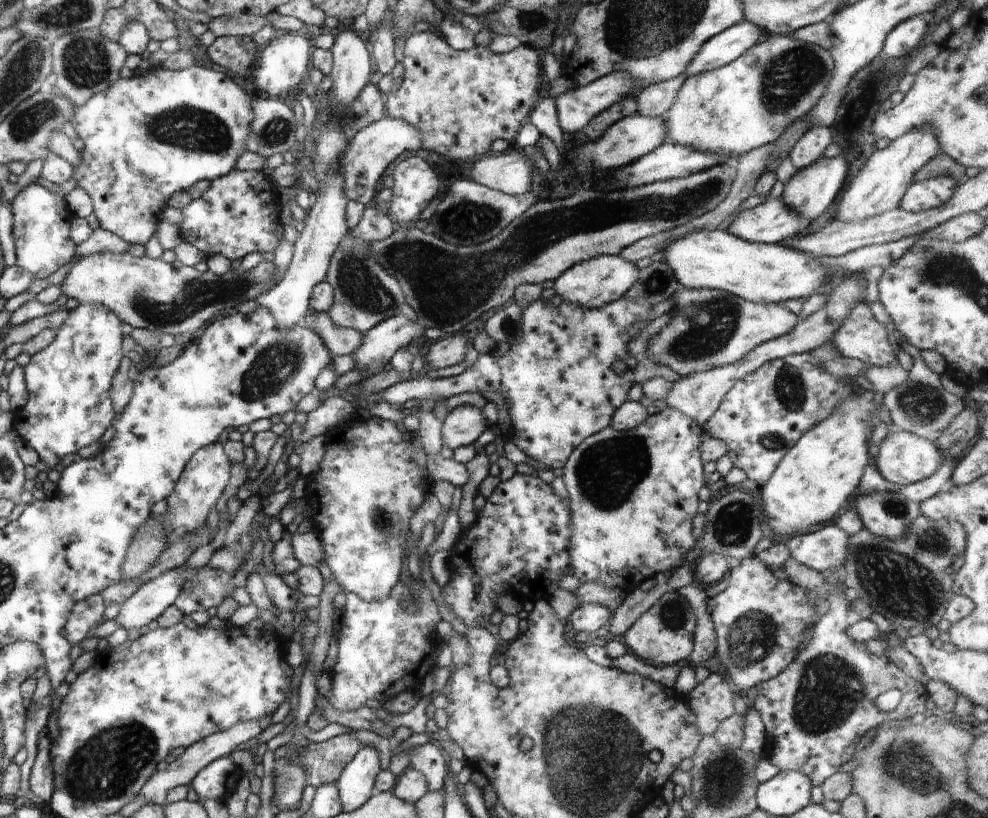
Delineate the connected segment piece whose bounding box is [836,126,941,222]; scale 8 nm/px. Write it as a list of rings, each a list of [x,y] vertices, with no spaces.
[[[924,126],[924,128],[914,128],[906,132],[906,135],[892,140],[884,149],[876,149],[874,154],[868,158],[866,166],[844,192],[836,217],[839,220],[848,220],[848,222],[862,222],[870,216],[894,210],[900,205],[900,200],[904,197],[908,186],[911,186],[914,174],[924,164],[927,164],[928,160],[941,152],[939,146],[934,130]]]

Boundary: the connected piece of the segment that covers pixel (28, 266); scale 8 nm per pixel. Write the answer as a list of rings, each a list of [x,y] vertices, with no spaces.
[[[34,183],[24,186],[11,204],[16,265],[32,272],[35,279],[50,277],[68,264],[76,252],[76,245],[69,236],[73,215],[67,208],[65,198]]]

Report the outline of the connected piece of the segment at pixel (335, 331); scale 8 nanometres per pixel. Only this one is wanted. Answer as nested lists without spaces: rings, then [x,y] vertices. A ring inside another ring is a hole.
[[[312,312],[302,318],[302,324],[316,332],[333,357],[352,355],[364,340],[364,334],[352,328],[338,326],[326,312]]]

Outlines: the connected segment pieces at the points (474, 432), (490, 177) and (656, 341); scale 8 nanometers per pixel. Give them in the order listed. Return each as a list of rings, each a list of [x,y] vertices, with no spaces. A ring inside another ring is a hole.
[[[458,406],[447,414],[440,434],[442,444],[454,450],[458,447],[475,444],[481,434],[491,427],[484,426],[484,416],[476,406]]]
[[[506,150],[503,154],[489,153],[480,158],[472,170],[473,182],[508,195],[522,195],[531,191],[534,162],[522,150]]]
[[[682,287],[674,294],[674,302],[676,302],[676,306],[673,308],[675,310],[674,316],[670,318],[670,322],[660,332],[650,339],[650,344],[647,344],[647,351],[648,354],[654,356],[657,364],[666,366],[680,377],[694,375],[717,367],[730,366],[730,364],[742,360],[756,346],[788,334],[800,322],[799,317],[779,304],[756,304],[717,289],[690,290]]]

